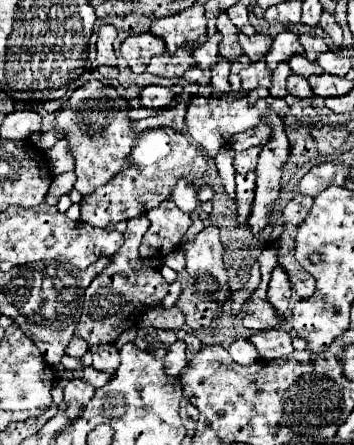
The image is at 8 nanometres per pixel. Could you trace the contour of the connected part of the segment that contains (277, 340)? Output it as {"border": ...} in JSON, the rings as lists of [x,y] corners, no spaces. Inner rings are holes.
{"border":[[[269,329],[269,331],[261,331],[261,333],[253,333],[249,337],[249,341],[255,345],[261,359],[267,359],[267,361],[293,353],[291,335],[283,329]]]}

